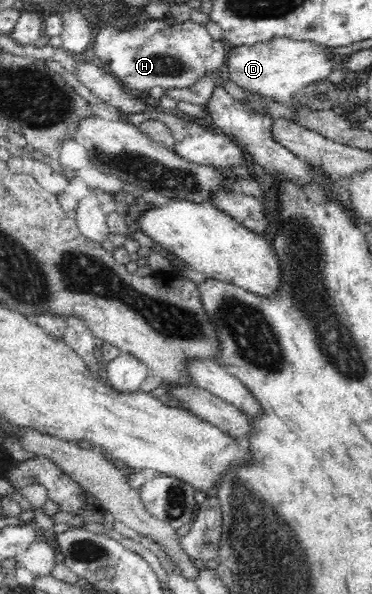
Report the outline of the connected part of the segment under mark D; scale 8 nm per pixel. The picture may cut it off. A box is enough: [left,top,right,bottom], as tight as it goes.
[225,37,332,103]

